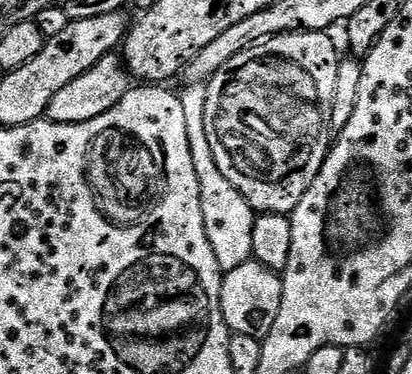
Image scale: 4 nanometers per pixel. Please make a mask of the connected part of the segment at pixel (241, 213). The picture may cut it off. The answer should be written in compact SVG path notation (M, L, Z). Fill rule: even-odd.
M190 83L185 87L187 89L181 90L180 93L182 106L184 107L184 124L188 126L188 143L192 151L192 163L196 163L196 175L200 179L200 203L204 211L204 227L208 235L208 243L212 243L212 251L216 255L216 263L219 269L223 271L235 269L253 258L252 227L254 226L256 211L246 202L244 195L240 195L240 191L236 191L236 187L232 187L232 183L228 183L228 179L224 179L224 175L220 175L220 171L214 162L212 147L208 147L208 131L204 131L206 85L202 83Z

